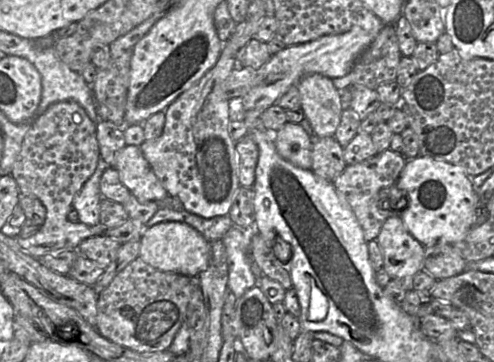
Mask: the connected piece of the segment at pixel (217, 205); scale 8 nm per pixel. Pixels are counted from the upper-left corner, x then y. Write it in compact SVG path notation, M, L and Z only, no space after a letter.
M225 42L215 66L164 110L161 136L139 146L168 195L177 198L185 211L207 219L228 215L241 186L236 142L228 133L229 100L222 90L223 82L236 67L236 54Z

